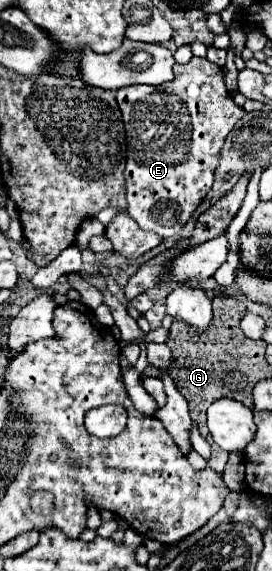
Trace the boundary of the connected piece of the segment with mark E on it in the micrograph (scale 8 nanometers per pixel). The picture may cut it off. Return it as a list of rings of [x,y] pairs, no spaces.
[[[192,57],[186,65],[174,65],[174,81],[158,87],[150,85],[128,85],[116,91],[116,101],[122,111],[128,157],[126,157],[126,213],[148,231],[162,237],[174,237],[198,209],[206,193],[214,183],[214,169],[218,167],[220,149],[232,131],[232,127],[244,117],[244,109],[232,101],[224,85],[222,69],[208,61]]]

